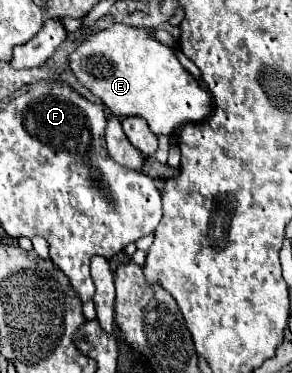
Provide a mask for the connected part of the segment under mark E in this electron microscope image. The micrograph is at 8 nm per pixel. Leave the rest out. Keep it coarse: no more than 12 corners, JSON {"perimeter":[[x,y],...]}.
{"perimeter":[[114,23],[68,67],[156,135],[206,119],[210,95],[142,27]]}

